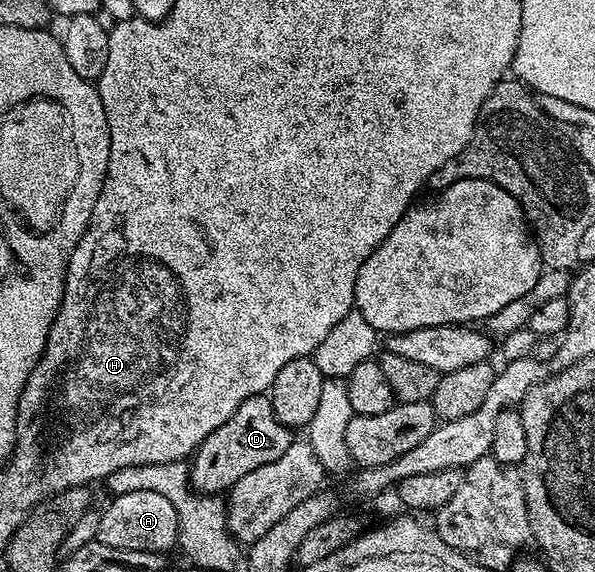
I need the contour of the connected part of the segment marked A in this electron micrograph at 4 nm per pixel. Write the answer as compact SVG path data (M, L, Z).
M132 490L111 499L106 509L101 509L98 518L98 539L104 546L112 546L116 550L148 550L149 552L171 551L178 543L178 515L176 506L164 498L164 494L156 494L156 490Z

